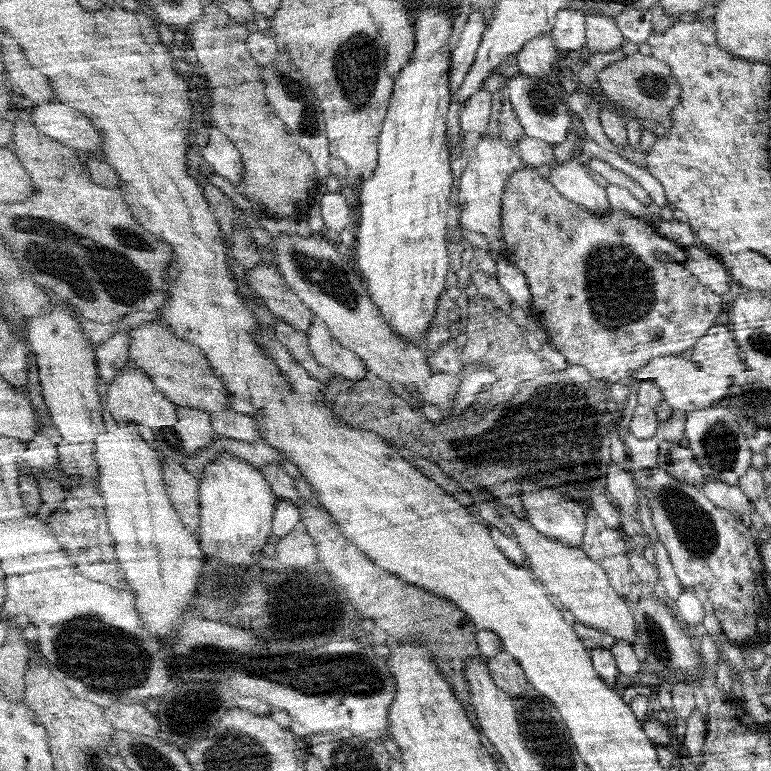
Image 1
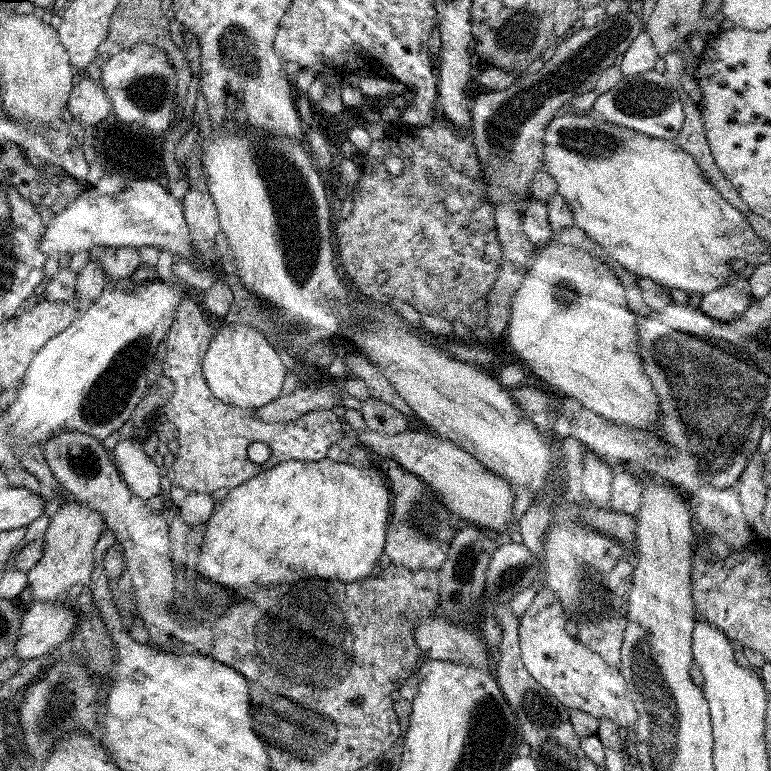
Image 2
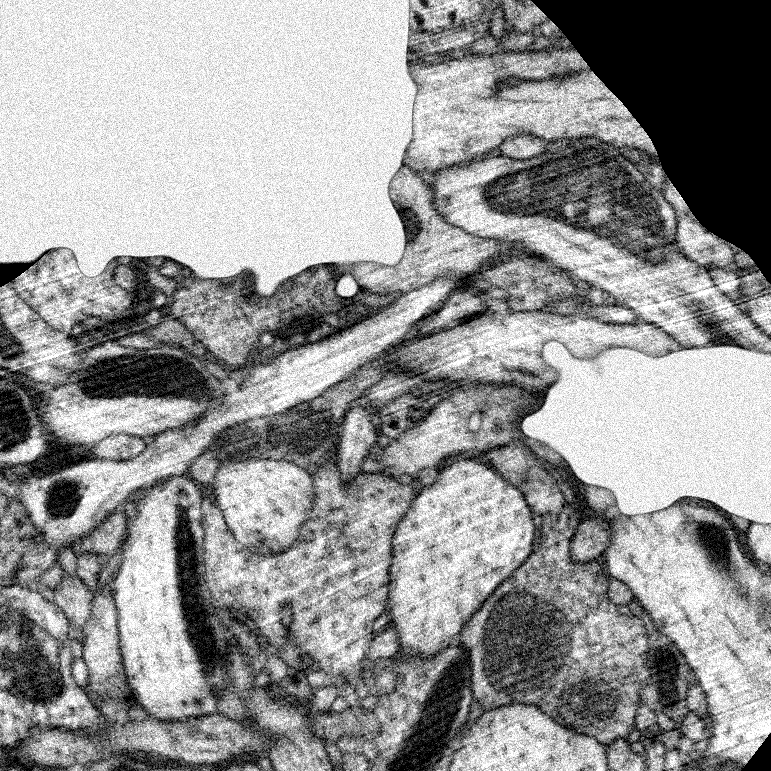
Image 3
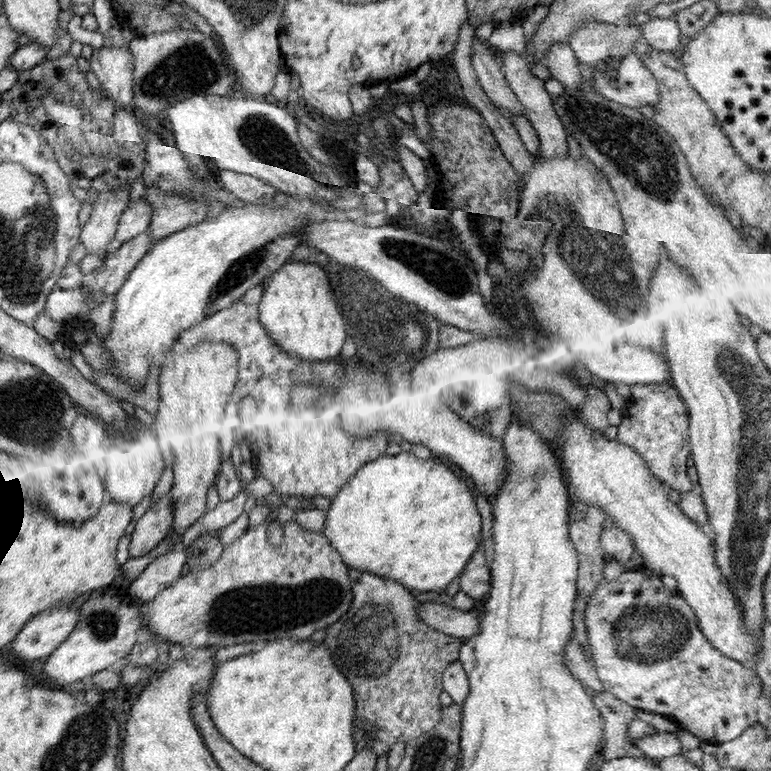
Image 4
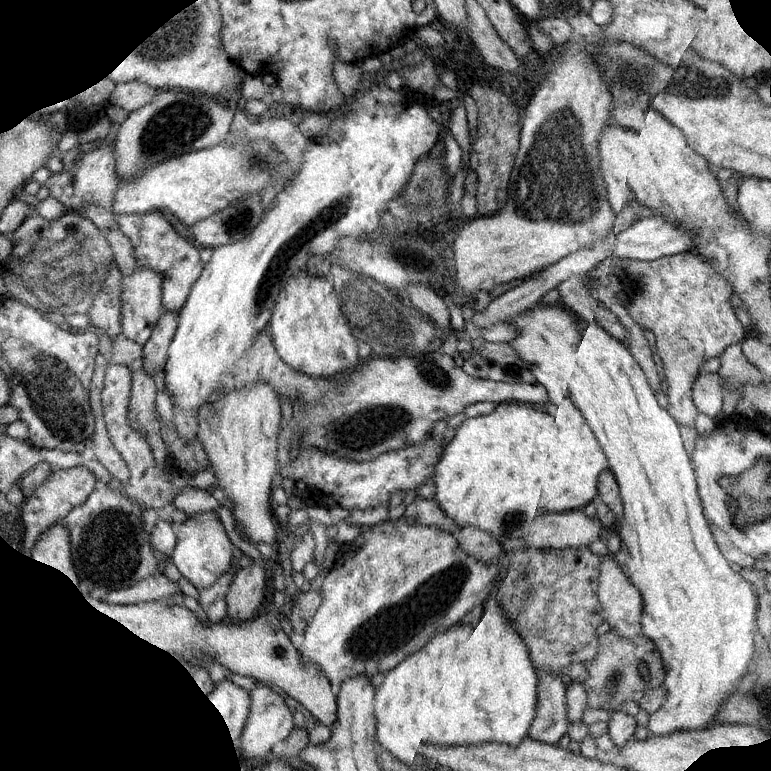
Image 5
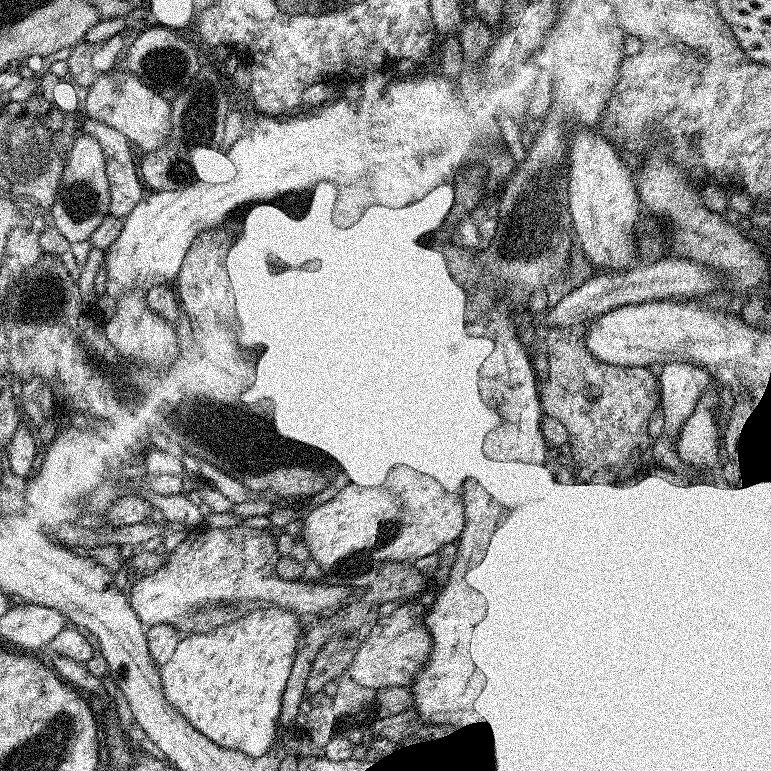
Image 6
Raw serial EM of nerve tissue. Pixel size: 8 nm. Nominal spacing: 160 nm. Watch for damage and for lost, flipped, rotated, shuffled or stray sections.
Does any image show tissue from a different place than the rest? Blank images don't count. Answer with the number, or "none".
1

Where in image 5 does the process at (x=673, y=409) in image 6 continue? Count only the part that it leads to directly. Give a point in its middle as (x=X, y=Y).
(x=769, y=206)

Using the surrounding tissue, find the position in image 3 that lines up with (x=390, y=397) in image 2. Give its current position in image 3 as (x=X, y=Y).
(x=389, y=404)

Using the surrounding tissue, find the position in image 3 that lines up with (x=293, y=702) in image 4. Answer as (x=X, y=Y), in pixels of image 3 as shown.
(x=515, y=750)

